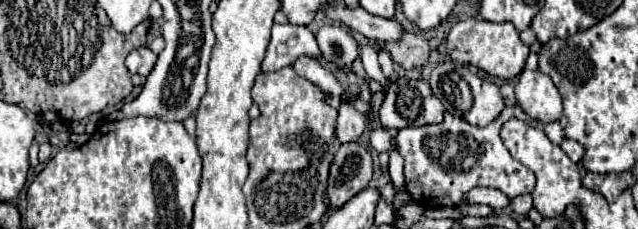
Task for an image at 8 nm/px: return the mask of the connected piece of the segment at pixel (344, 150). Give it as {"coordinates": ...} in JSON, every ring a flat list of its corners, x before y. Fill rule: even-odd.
{"coordinates":[[343,143,335,153,327,179,329,207,339,209,371,181,373,167,369,151,359,143]]}

